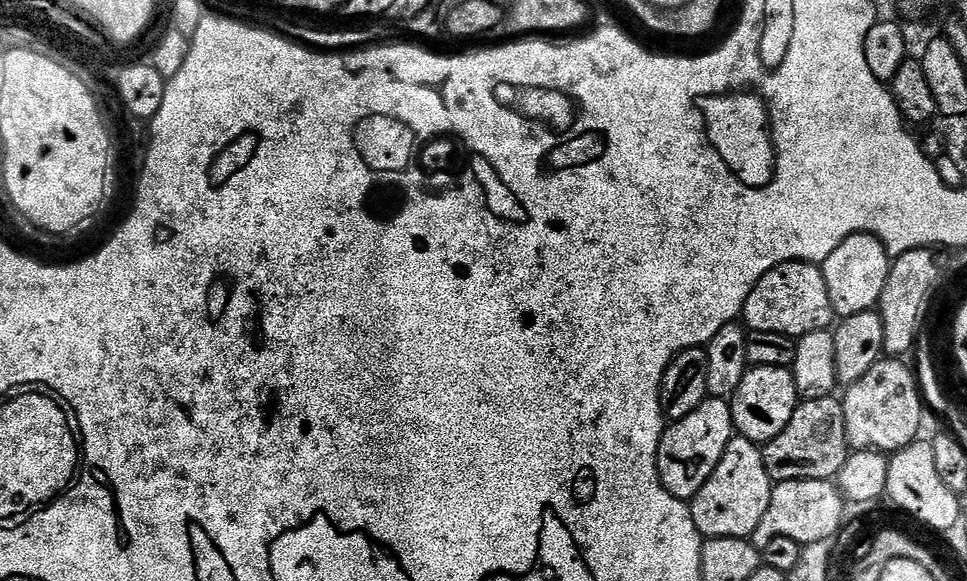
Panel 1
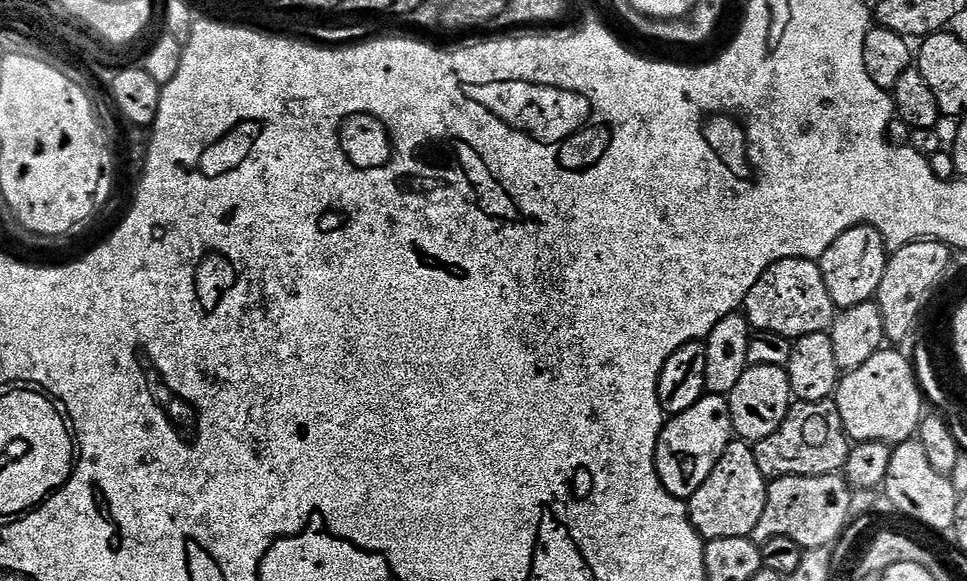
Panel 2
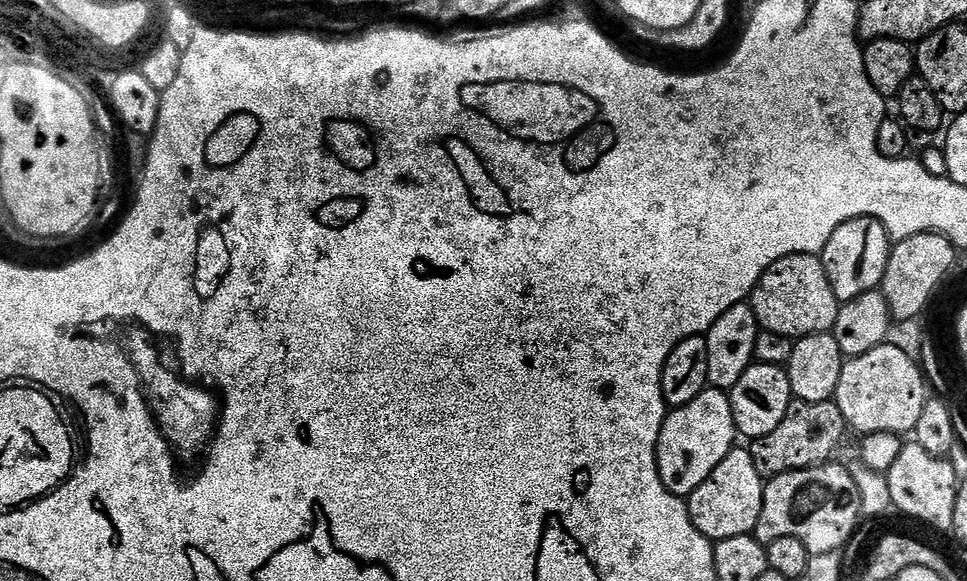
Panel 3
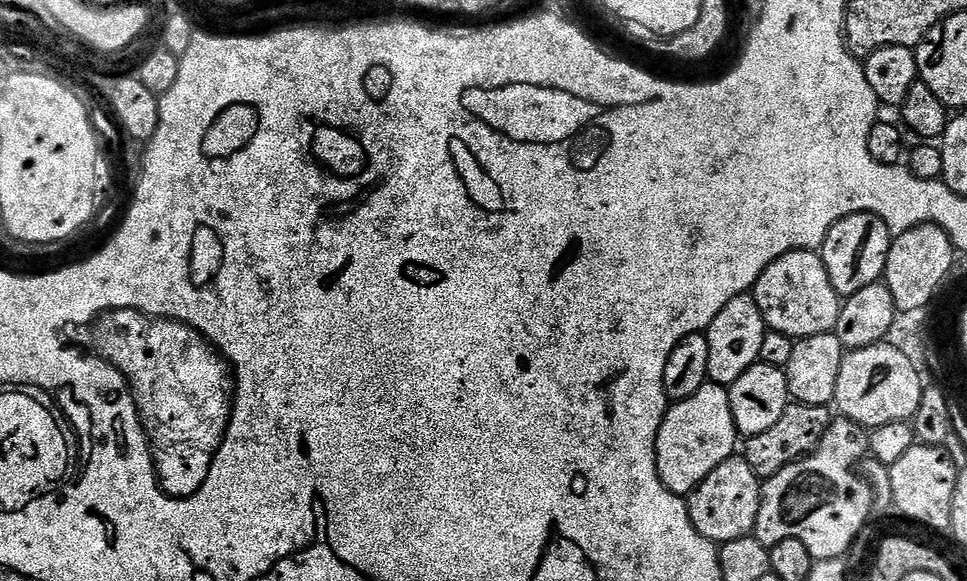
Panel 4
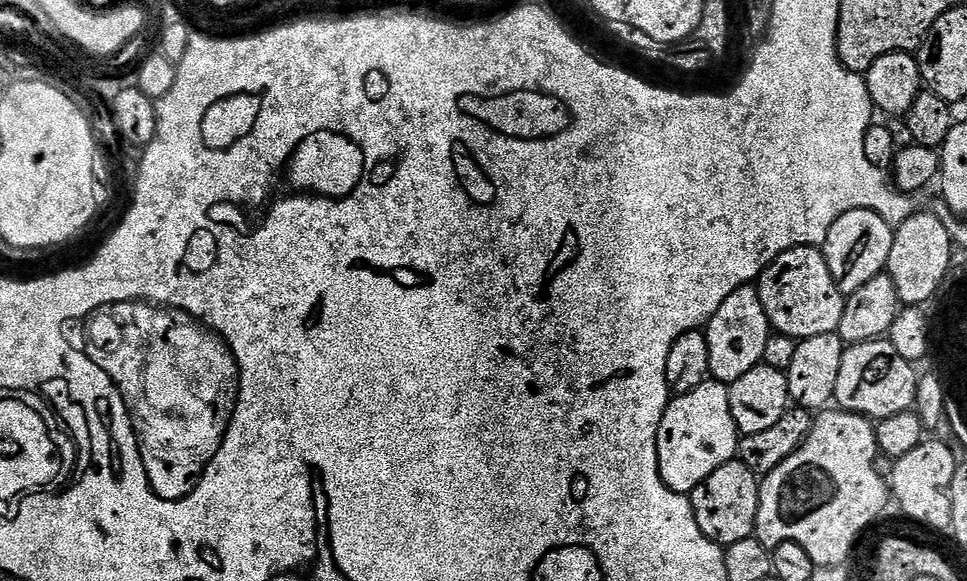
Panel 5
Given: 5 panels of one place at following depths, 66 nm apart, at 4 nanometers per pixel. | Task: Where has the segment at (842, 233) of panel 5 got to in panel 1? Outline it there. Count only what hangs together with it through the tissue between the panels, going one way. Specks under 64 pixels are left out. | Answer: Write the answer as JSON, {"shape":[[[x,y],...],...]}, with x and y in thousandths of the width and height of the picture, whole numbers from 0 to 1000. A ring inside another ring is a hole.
{"shape":[[[893,399],[875,410],[854,444],[850,456],[854,506],[858,506],[858,527],[866,546],[882,544],[903,535],[912,513],[912,499],[916,492],[920,442],[906,406],[897,406]]]}

